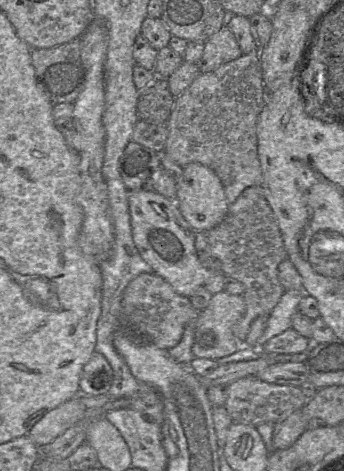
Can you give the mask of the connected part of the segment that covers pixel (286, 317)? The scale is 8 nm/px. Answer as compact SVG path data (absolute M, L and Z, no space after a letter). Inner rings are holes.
M285 291L281 299L271 311L266 329L258 339L256 347L262 347L271 338L291 328L292 316L298 311L303 293Z

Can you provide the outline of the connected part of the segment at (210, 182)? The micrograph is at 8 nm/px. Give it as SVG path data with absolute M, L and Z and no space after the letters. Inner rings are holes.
M196 162L183 168L177 182L175 201L186 222L196 232L207 232L218 226L226 217L229 207L220 178L213 170Z

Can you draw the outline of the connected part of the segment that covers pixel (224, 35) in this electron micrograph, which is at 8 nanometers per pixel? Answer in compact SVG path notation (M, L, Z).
M223 25L218 32L205 41L203 55L196 65L201 73L207 73L239 58L242 54L234 34L227 25Z

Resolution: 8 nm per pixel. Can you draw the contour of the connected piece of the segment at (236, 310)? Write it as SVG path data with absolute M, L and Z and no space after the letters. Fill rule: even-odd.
M224 290L212 296L206 309L200 311L194 325L192 353L195 358L218 360L234 354L241 343L233 334L233 326L245 314L245 301L242 295L228 294Z

